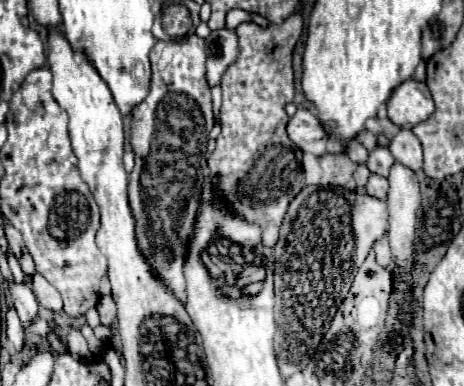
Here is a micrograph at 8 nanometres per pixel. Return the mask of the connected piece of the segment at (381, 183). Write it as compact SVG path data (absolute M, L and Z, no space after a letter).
M370 175L368 183L366 183L366 193L374 195L378 199L386 199L388 193L388 179L382 175Z

